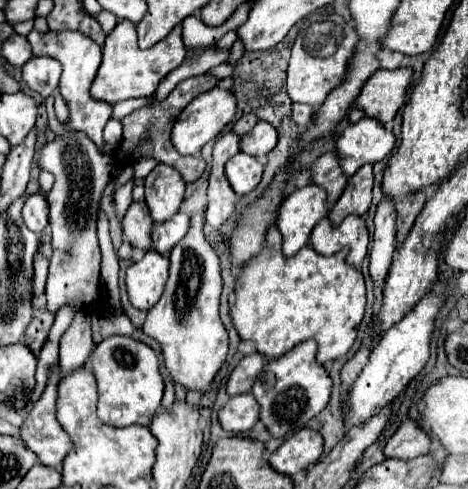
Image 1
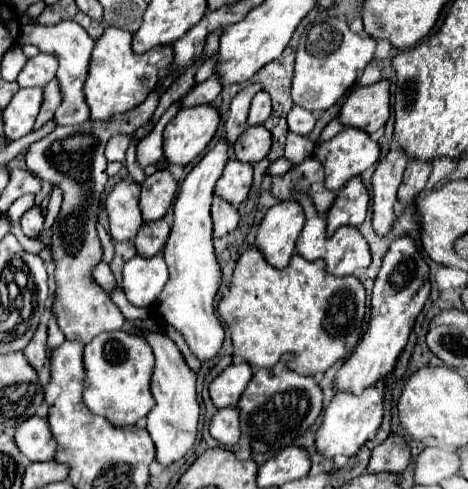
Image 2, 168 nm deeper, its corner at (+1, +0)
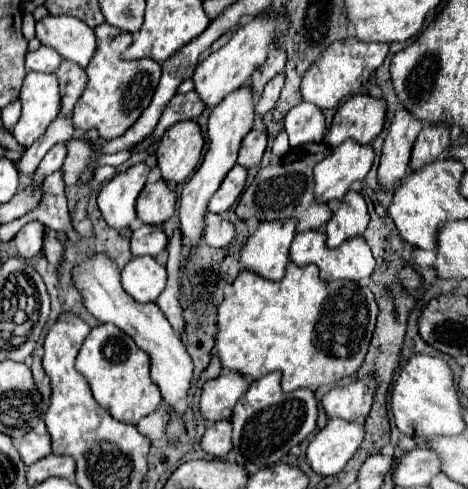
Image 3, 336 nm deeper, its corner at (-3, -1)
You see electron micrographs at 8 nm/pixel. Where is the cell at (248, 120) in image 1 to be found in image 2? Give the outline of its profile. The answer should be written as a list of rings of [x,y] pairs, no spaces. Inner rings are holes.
[[[259,91],[253,97],[251,111],[249,111],[249,125],[261,125],[271,115],[271,97],[267,91]]]

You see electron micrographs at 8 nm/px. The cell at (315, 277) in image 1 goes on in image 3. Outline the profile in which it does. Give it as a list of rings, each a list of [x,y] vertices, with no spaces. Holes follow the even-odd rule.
[[[289,262],[285,278],[279,282],[267,280],[251,270],[241,270],[233,282],[233,290],[235,292],[217,308],[219,332],[215,338],[215,350],[225,368],[251,378],[261,378],[273,370],[281,370],[281,386],[285,392],[291,392],[297,388],[315,390],[323,384],[337,382],[355,374],[361,366],[377,324],[377,302],[369,288],[349,280],[325,282],[319,278],[319,268],[315,264],[297,266]]]

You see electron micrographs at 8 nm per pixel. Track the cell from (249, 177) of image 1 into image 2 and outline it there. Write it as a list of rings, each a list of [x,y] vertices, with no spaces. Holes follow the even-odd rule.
[[[231,159],[225,165],[221,179],[217,181],[215,195],[219,195],[231,205],[239,205],[241,201],[247,199],[251,183],[253,183],[253,167],[249,163]]]

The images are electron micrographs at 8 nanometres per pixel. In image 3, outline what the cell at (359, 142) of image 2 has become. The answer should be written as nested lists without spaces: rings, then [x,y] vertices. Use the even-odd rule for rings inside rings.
[[[345,140],[343,144],[331,148],[331,154],[313,170],[317,200],[325,204],[341,200],[355,180],[363,180],[367,176],[373,160],[373,146],[357,144],[355,140]]]

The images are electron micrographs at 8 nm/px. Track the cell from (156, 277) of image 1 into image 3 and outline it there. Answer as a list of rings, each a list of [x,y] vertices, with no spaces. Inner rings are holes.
[[[137,256],[123,268],[121,284],[137,302],[155,302],[167,284],[167,272],[153,256]]]

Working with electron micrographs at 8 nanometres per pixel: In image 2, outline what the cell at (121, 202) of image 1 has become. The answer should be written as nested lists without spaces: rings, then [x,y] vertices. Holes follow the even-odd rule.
[[[173,103],[169,107],[169,111],[159,119],[159,123],[153,127],[153,131],[139,143],[137,147],[137,161],[145,167],[145,165],[153,165],[153,163],[159,163],[163,159],[163,151],[161,151],[161,137],[163,137],[163,129],[165,125],[177,115],[177,103]]]

